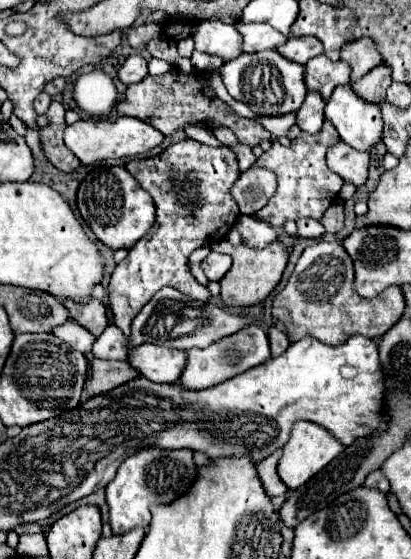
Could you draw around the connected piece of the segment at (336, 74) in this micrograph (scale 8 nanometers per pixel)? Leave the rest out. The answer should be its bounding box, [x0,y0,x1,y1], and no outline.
[305,56,351,100]

